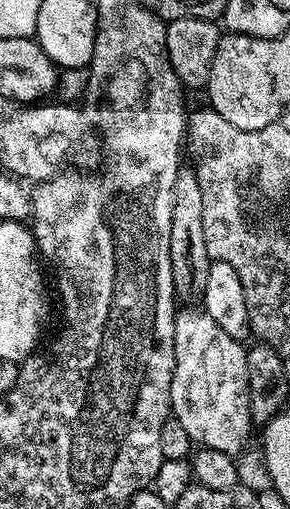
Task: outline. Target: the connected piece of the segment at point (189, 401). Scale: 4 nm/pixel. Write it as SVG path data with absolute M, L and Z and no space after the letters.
M180 310L176 313L174 326L174 354L176 365L170 382L171 415L178 422L182 422L186 434L190 434L193 445L207 445L214 450L222 450L230 457L239 457L239 452L248 444L248 435L254 430L247 384L245 345L230 338L230 334L226 334L226 330L222 330L222 326L218 326L207 312Z

